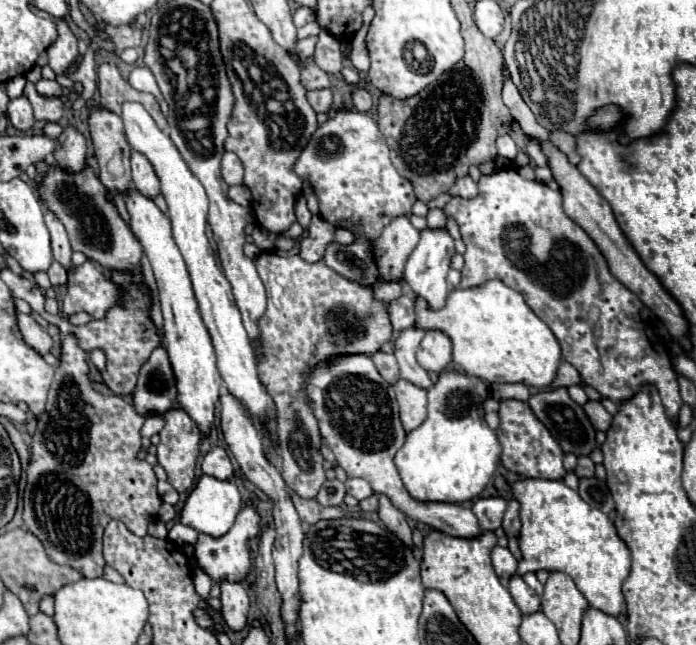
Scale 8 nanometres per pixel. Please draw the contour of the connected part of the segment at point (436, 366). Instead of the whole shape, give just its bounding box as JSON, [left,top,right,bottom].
[416,330,452,372]

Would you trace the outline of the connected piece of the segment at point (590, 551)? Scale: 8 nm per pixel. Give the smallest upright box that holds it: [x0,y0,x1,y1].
[512,480,632,616]

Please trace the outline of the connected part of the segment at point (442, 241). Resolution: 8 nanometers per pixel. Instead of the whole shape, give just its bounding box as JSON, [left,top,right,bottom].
[404,228,456,310]

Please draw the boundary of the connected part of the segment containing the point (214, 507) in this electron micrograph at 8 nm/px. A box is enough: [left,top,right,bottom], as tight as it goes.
[180,474,242,536]

